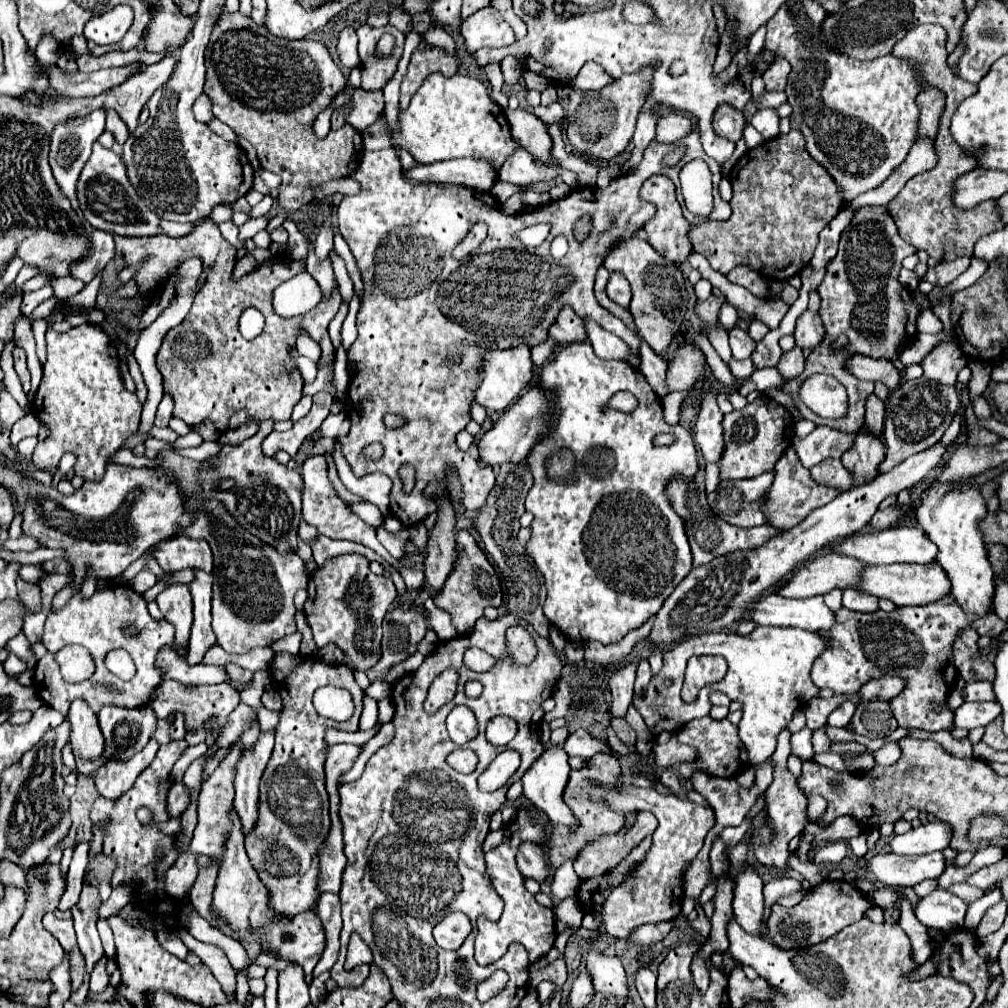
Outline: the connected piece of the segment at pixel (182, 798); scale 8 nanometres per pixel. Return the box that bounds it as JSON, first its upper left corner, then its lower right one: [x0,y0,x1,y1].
[168,783,190,817]

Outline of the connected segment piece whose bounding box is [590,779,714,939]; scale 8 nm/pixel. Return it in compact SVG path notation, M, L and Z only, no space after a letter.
M590 779L590 785L592 785L590 799L604 801L610 809L624 813L652 811L658 819L658 829L654 833L650 851L640 861L640 865L630 875L630 879L622 887L614 889L610 897L604 901L604 917L600 925L604 925L612 937L622 939L622 937L630 937L632 931L640 925L676 919L682 911L680 903L684 897L684 891L682 891L684 869L702 849L706 833L714 827L712 807L696 805L696 803L678 799L674 795L664 795L656 789L640 789L634 785L622 785L620 789L616 789L614 785L602 785L596 779Z

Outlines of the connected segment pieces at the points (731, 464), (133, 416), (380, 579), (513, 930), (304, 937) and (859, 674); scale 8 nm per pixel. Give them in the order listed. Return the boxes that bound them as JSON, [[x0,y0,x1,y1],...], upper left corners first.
[[720,395,794,479],[32,325,142,479],[304,553,396,671],[474,811,556,966],[214,811,326,973],[812,603,1006,731]]

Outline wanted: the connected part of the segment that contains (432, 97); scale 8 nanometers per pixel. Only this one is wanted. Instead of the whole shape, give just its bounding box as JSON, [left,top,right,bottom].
[392,75,520,167]

